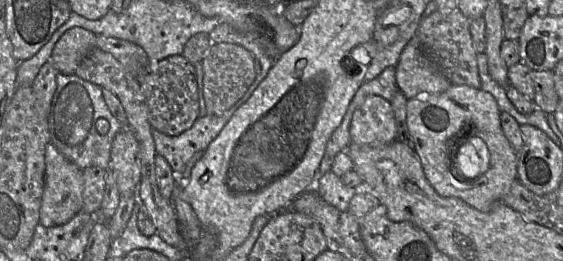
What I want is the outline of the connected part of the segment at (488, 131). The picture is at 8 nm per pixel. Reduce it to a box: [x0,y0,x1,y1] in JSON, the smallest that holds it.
[407,85,518,212]

